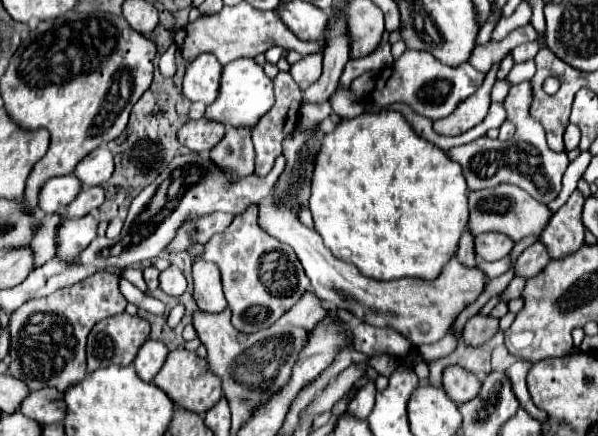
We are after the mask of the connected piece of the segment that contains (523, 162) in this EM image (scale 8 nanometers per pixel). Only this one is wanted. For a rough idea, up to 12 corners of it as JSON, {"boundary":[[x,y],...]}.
{"boundary":[[530,82],[504,100],[514,138],[448,150],[470,190],[516,184],[540,204],[562,188],[566,152],[528,114]]}

